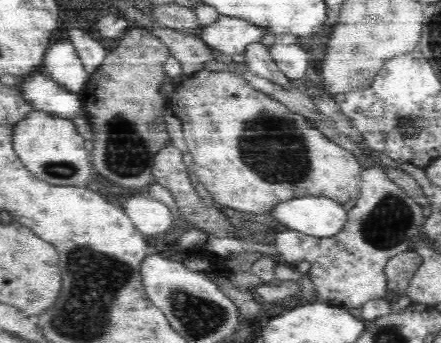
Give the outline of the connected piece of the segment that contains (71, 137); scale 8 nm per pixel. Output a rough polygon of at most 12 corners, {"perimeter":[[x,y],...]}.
{"perimeter":[[30,110],[12,146],[34,176],[84,186],[93,172],[72,118]]}

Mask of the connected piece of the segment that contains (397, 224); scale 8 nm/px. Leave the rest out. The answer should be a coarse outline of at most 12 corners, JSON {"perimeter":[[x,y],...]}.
{"perimeter":[[361,134],[360,194],[326,238],[276,228],[258,252],[308,261],[316,300],[346,310],[389,294],[424,206]]}

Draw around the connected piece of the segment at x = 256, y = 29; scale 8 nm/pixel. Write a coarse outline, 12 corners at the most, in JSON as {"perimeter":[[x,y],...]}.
{"perimeter":[[219,14],[200,27],[214,51],[241,57],[248,42],[260,42],[262,27]]}

